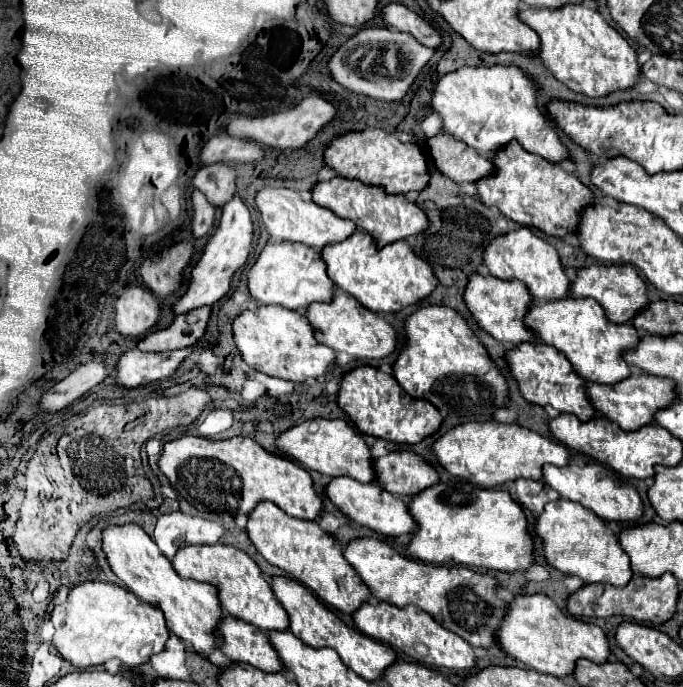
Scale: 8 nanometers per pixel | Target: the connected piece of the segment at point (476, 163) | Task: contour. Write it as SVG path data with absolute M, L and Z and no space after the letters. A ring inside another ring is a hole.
M439 133L427 139L427 149L435 161L435 167L453 181L477 181L493 171L487 157L469 149L465 143L453 139L447 133Z

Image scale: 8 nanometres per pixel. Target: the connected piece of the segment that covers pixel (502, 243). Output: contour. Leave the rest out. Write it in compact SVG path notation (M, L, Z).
M527 227L495 237L483 251L483 263L495 277L519 279L521 283L525 283L533 301L553 301L569 295L569 279L563 273L557 251Z

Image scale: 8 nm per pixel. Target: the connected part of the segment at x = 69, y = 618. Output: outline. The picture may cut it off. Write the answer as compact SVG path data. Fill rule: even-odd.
M85 581L69 591L69 597L55 605L49 613L49 621L55 625L55 637L51 645L73 667L87 669L103 665L109 659L119 659L125 667L137 667L151 655L163 651L169 637L163 613L137 599L131 591L103 581Z

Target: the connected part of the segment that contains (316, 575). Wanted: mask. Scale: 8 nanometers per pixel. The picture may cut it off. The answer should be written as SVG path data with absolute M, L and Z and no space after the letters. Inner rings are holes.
M261 501L261 505L257 505L253 513L249 513L247 533L257 551L271 565L283 569L287 575L307 585L315 595L319 595L319 599L323 599L331 607L343 613L353 613L355 609L359 609L361 603L369 599L371 593L367 585L361 581L357 571L345 561L341 547L315 521L293 519L271 501Z

